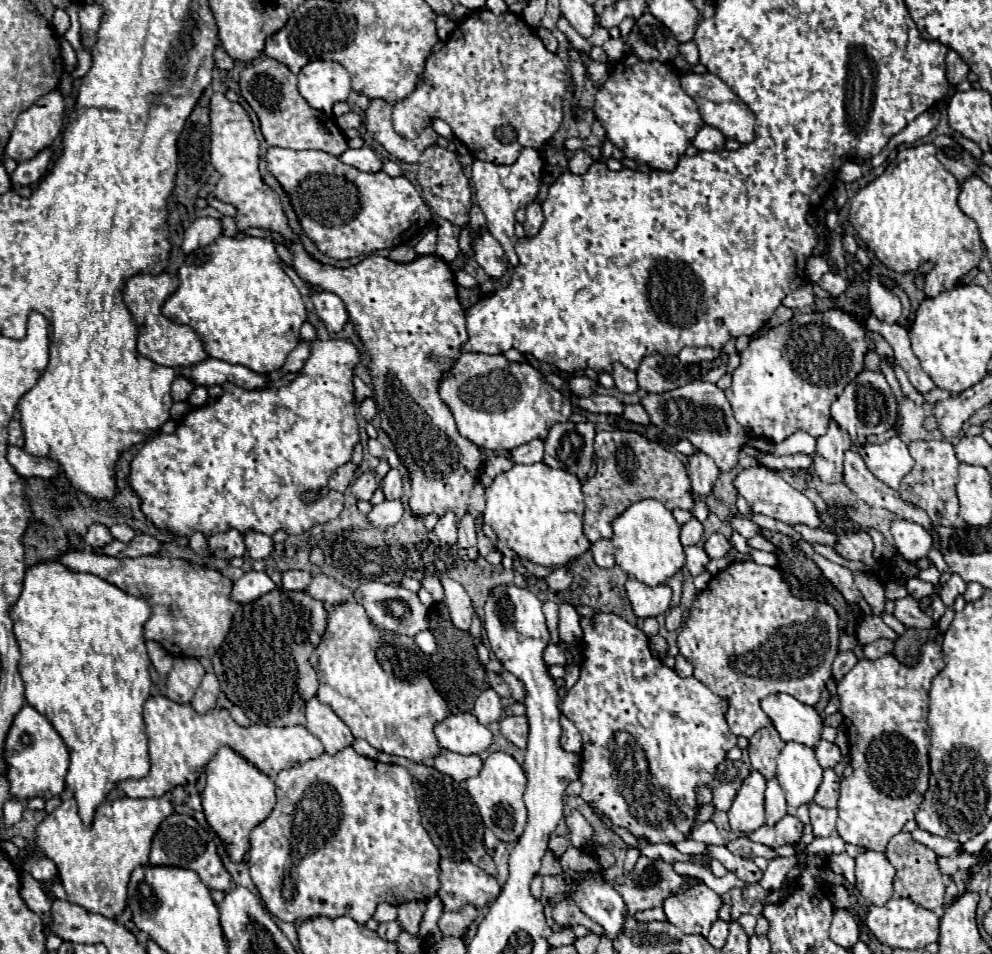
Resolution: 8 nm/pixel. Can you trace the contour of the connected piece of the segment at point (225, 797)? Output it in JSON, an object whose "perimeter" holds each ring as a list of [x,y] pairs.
{"perimeter":[[[222,746],[218,754],[206,764],[206,788],[202,792],[202,808],[208,824],[222,838],[226,852],[232,860],[244,860],[248,852],[248,834],[250,830],[268,818],[276,806],[274,782],[268,774],[260,772],[254,764],[244,760],[236,750]]]}

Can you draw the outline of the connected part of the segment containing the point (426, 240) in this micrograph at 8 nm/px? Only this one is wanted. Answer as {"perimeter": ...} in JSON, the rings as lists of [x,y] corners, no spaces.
{"perimeter":[[[430,224],[426,236],[414,246],[414,250],[420,256],[428,256],[428,254],[434,254],[436,252],[436,224]]]}

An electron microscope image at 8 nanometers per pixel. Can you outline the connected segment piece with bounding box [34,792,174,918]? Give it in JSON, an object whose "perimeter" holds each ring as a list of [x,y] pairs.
{"perimeter":[[[172,792],[162,798],[116,798],[106,800],[96,808],[96,816],[90,826],[84,826],[76,800],[64,800],[54,814],[48,814],[36,830],[34,844],[58,866],[62,886],[68,894],[68,902],[86,908],[88,912],[116,918],[126,908],[126,890],[130,874],[136,866],[148,862],[152,838],[164,818],[174,814]]]}

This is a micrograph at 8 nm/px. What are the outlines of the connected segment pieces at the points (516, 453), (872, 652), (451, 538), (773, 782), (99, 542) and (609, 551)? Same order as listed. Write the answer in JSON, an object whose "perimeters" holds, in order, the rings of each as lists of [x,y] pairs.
{"perimeters":[[[[532,440],[520,448],[514,448],[510,452],[510,460],[514,464],[534,464],[540,462],[544,454],[544,442],[542,440]]],[[[881,638],[880,640],[863,647],[864,657],[869,660],[876,660],[891,653],[894,649],[894,645],[894,641]]],[[[446,512],[446,514],[438,520],[438,524],[436,524],[436,528],[434,528],[434,534],[436,534],[442,542],[446,542],[446,544],[454,544],[454,542],[456,542],[456,530],[458,530],[456,514],[454,514],[454,512]]],[[[768,778],[766,780],[766,822],[774,824],[786,814],[786,798],[784,790],[780,788],[778,778]]],[[[92,524],[84,536],[84,542],[92,548],[102,548],[106,546],[108,542],[112,542],[112,536],[110,536],[110,530],[102,524]]],[[[598,540],[592,544],[592,556],[594,556],[594,562],[600,566],[600,568],[612,568],[616,562],[614,562],[614,554],[616,554],[616,548],[612,546],[610,540]]]]}

